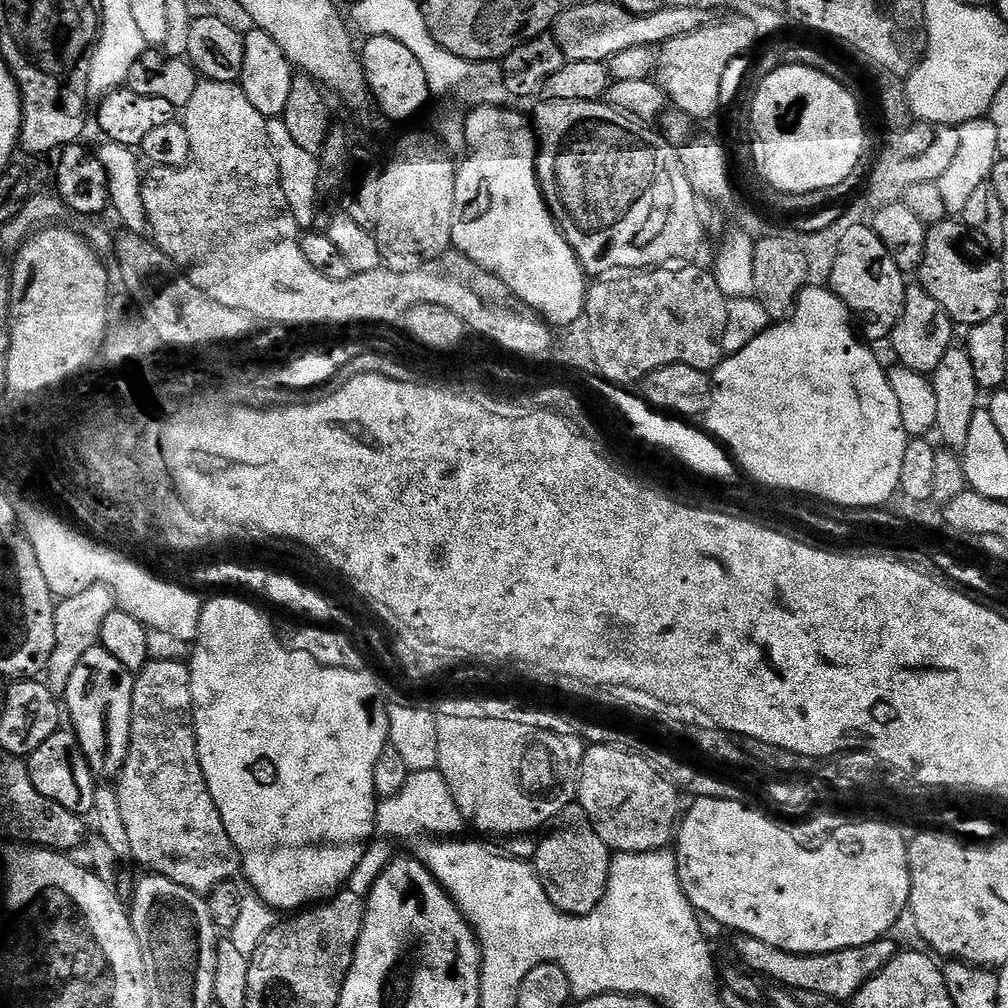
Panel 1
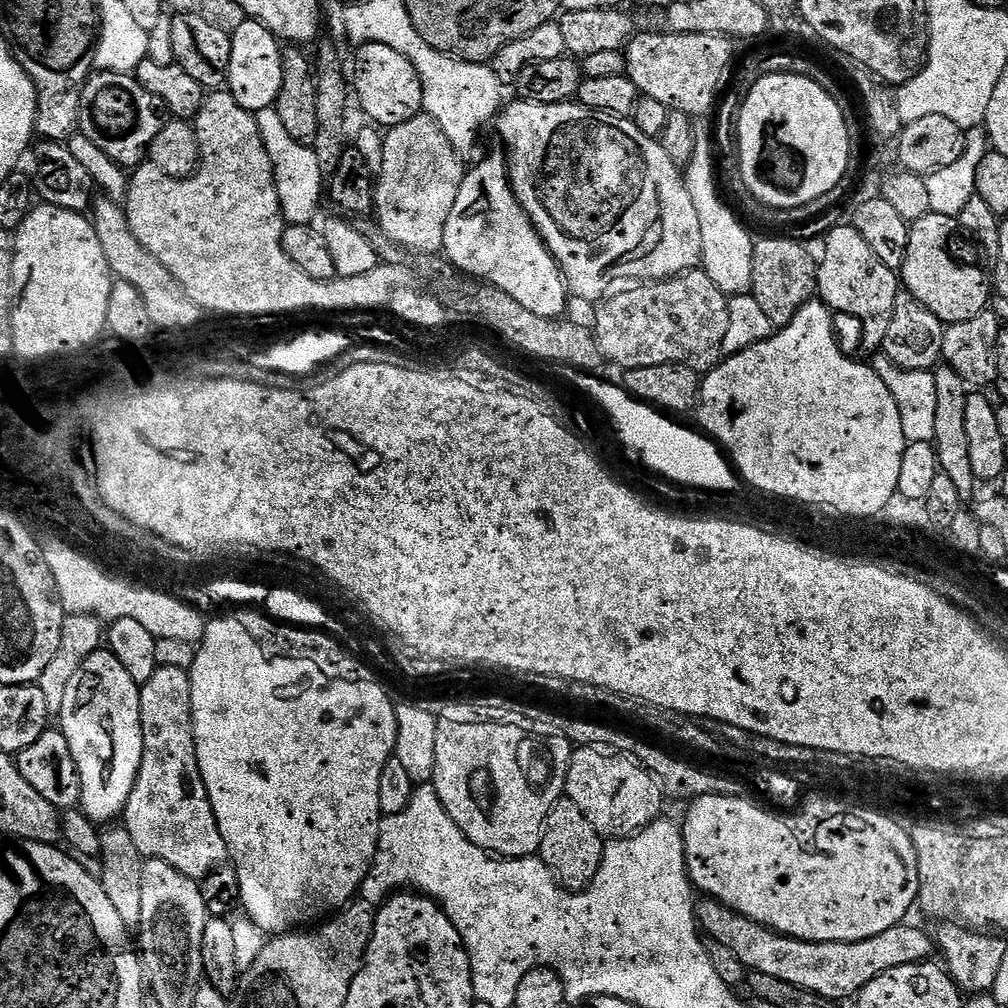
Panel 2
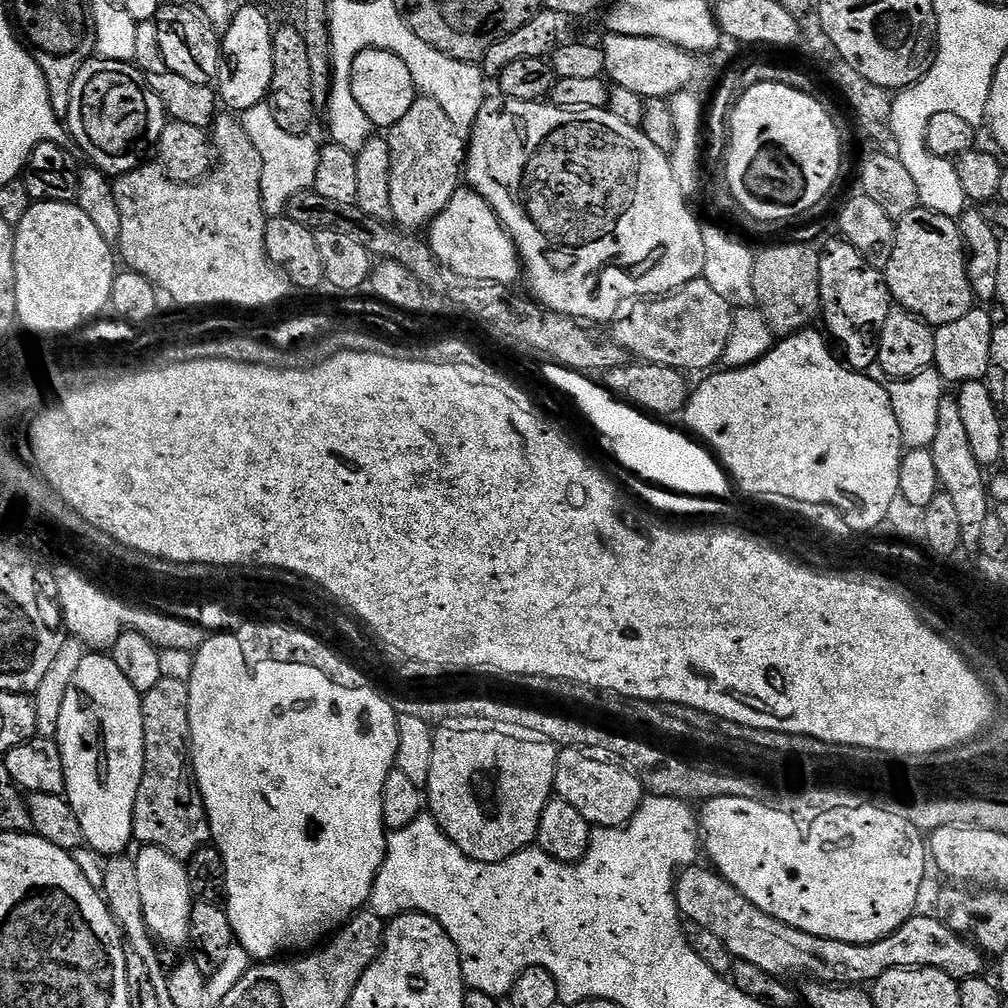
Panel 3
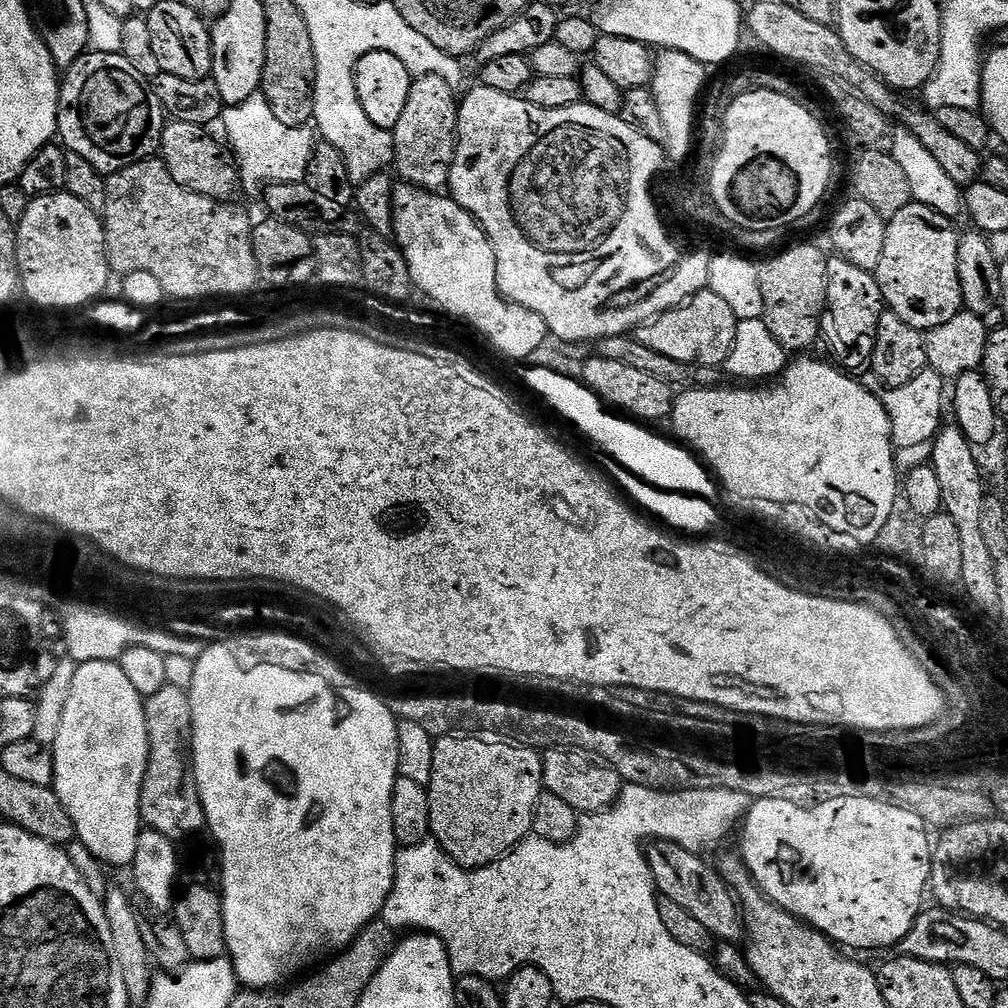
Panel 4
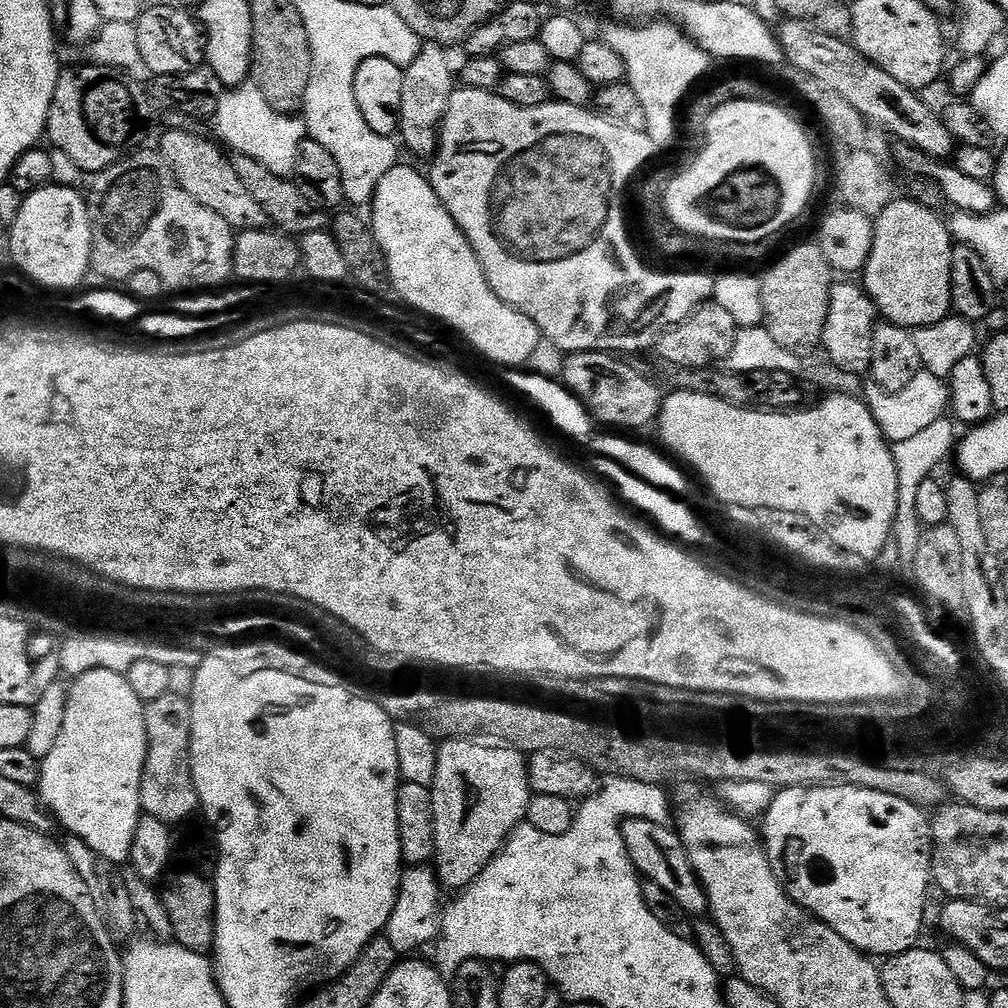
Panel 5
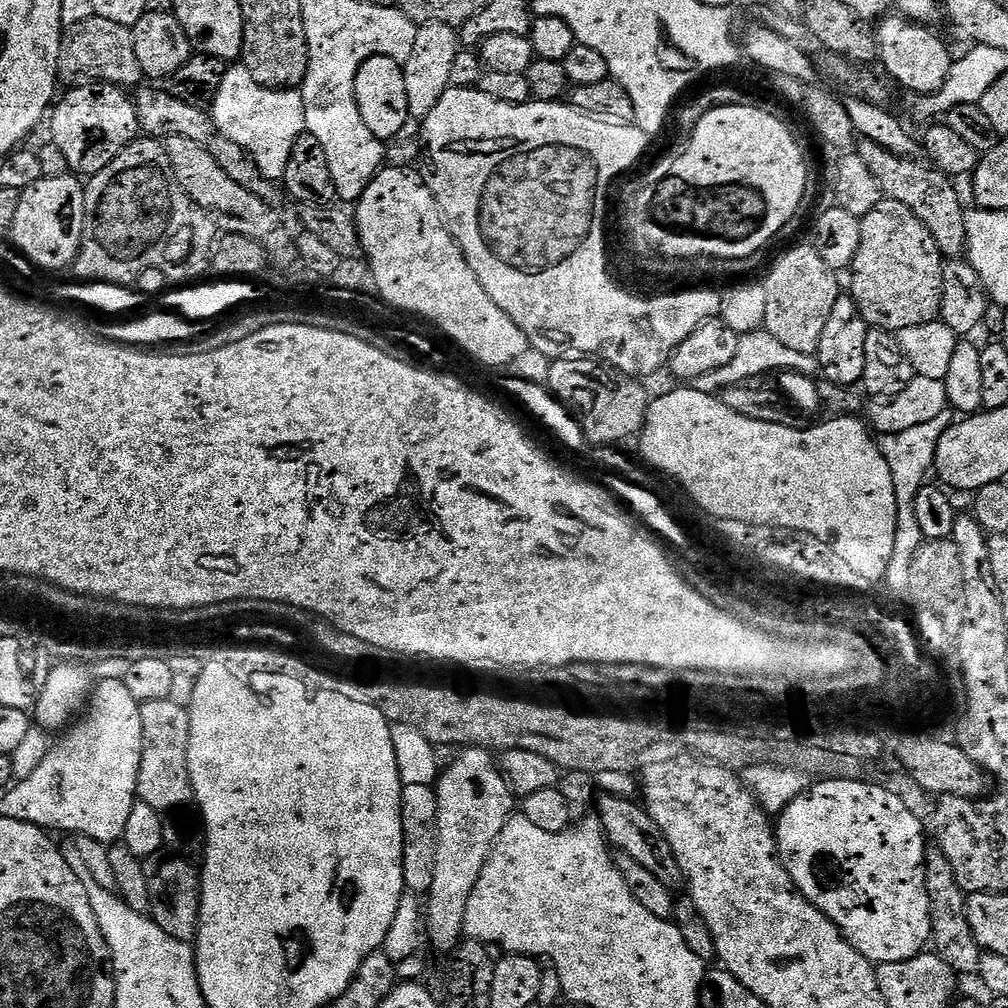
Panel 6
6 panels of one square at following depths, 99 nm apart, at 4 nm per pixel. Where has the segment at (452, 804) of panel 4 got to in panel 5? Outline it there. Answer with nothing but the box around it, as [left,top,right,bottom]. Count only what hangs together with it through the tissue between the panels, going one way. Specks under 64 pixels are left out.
[431,738,534,890]

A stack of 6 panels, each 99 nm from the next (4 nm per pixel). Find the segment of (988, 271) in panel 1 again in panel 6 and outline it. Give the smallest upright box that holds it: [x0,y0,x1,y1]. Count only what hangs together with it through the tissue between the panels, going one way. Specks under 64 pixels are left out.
[850,198,945,334]

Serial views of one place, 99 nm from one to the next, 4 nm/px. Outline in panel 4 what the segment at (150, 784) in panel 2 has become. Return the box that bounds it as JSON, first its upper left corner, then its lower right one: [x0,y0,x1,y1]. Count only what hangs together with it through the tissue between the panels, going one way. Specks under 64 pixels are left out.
[140,686,205,842]

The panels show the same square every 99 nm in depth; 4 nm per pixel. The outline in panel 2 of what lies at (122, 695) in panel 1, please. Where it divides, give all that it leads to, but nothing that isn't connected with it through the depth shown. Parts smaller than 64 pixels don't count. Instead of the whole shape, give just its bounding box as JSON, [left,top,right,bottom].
[58,650,142,826]

